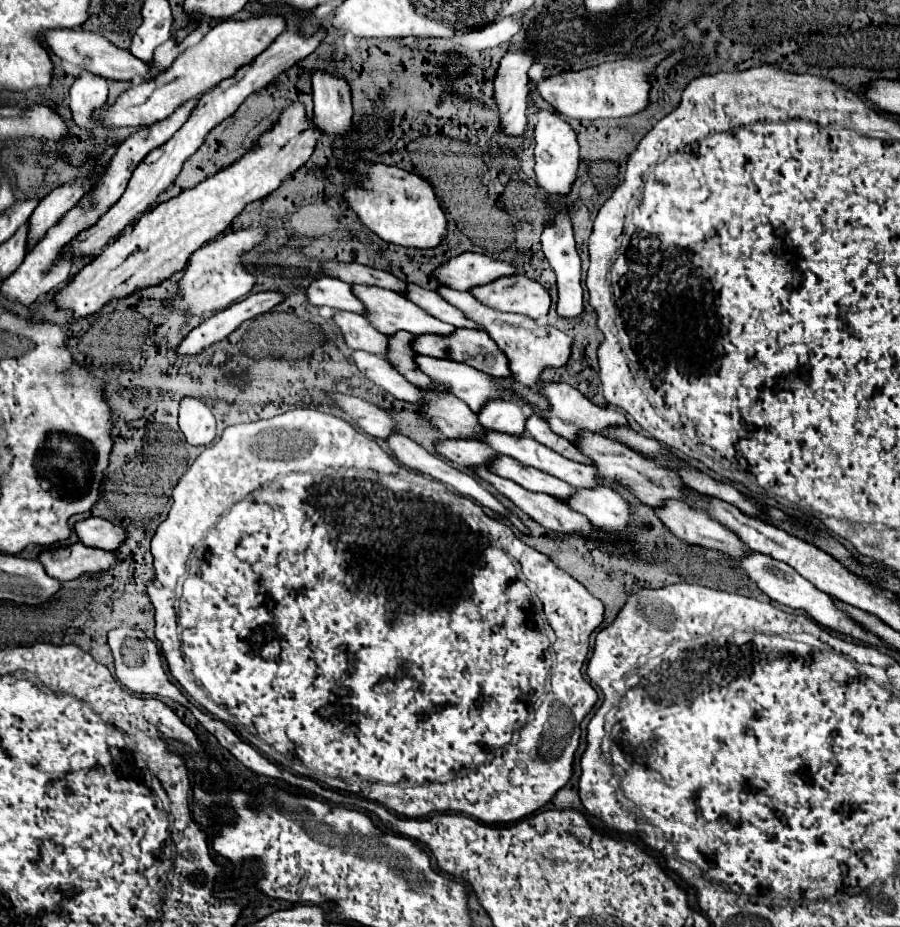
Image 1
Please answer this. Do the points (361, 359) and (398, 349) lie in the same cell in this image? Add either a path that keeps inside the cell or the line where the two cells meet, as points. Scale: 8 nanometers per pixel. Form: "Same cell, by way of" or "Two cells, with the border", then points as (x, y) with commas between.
Two cells, with the border (384, 356), (394, 368), (397, 368), (397, 371), (402, 376), (406, 377), (407, 381), (416, 385), (418, 390), (421, 391)

